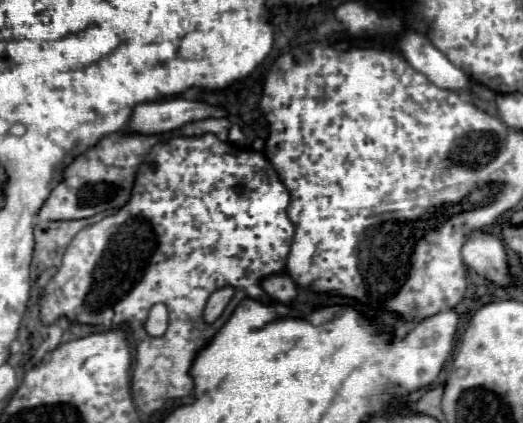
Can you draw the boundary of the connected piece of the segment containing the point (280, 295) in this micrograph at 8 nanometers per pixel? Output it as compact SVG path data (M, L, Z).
M287 272L265 279L263 289L267 291L269 297L273 297L273 301L277 301L281 305L291 305L297 297L297 287Z

